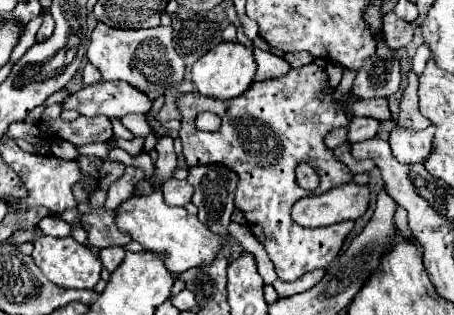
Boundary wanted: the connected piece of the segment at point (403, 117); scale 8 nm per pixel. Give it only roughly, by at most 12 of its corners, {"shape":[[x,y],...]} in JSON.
{"shape":[[418,76],[406,78],[400,100],[400,126],[420,130],[430,122],[418,110]]}

